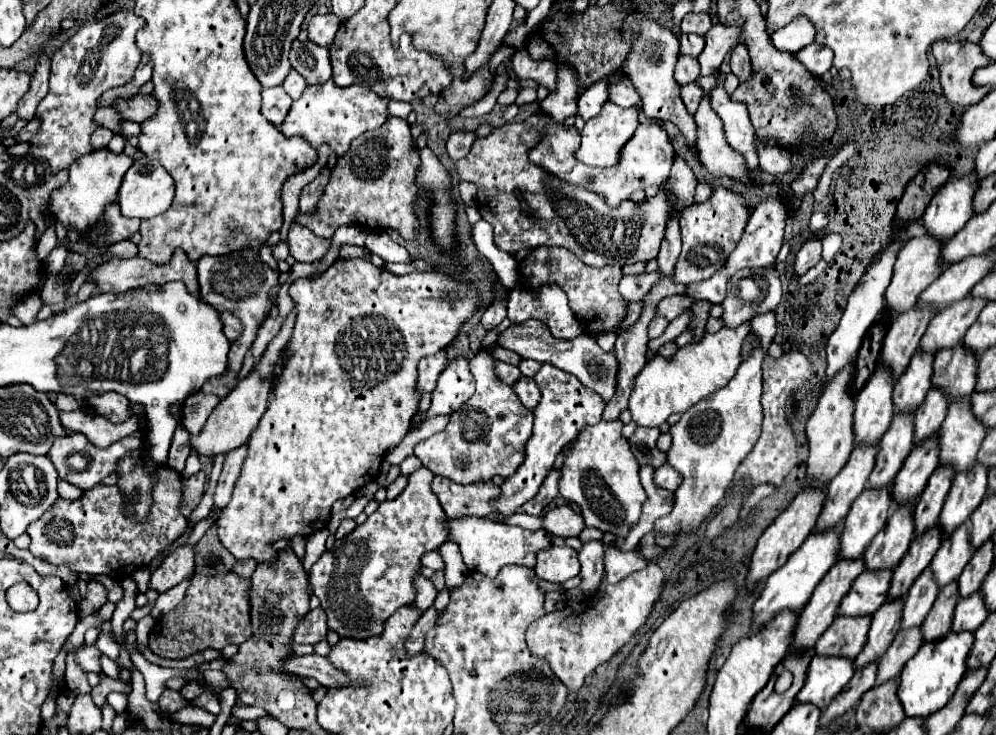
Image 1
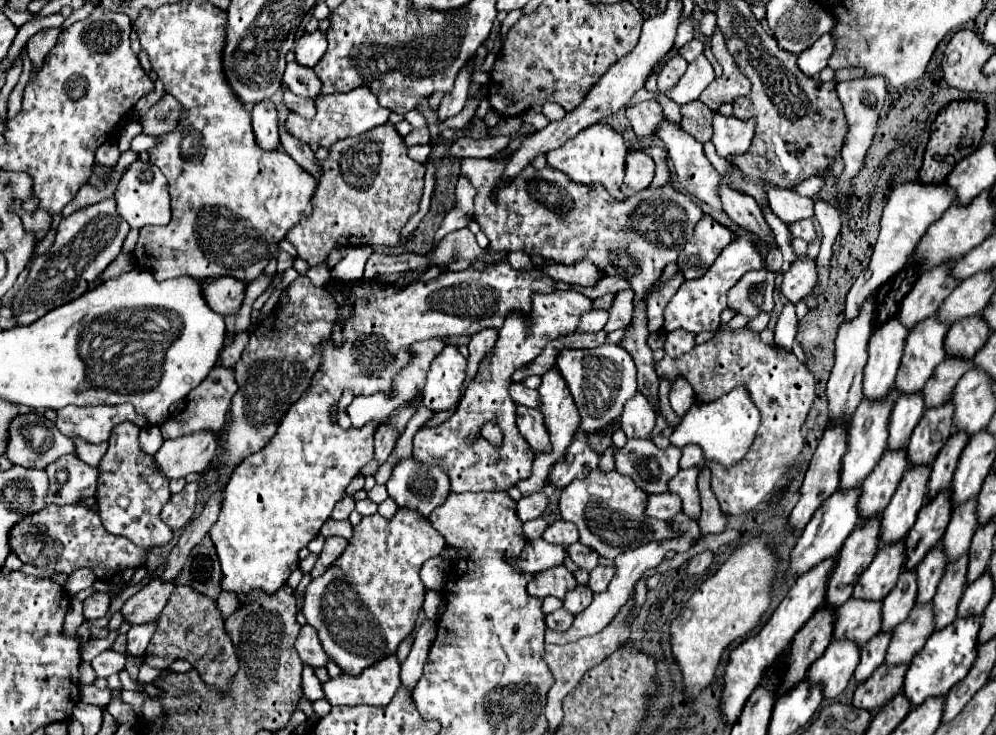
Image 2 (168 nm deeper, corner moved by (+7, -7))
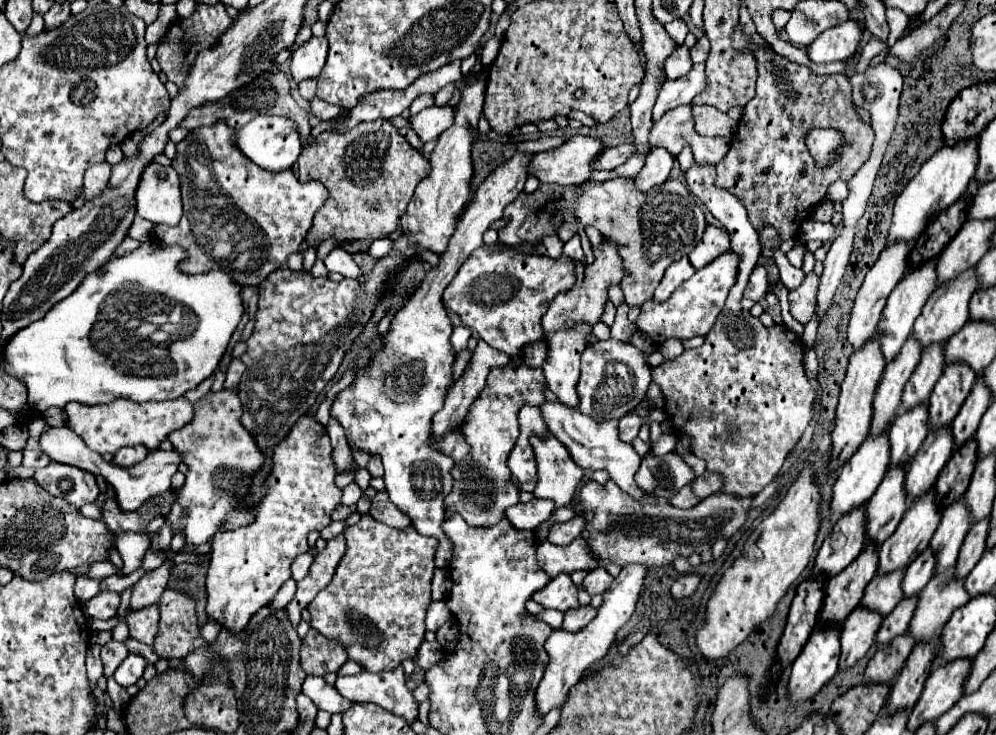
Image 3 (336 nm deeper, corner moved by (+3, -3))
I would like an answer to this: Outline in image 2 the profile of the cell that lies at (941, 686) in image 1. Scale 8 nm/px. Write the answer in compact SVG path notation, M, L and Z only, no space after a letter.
M957 618L945 630L931 634L921 652L917 652L905 672L903 696L911 702L911 706L921 706L927 698L939 698L949 694L955 682L963 680L977 658L977 632L979 618Z

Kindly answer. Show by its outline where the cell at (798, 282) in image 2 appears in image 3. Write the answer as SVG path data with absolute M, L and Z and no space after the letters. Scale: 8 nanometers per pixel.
M807 274L805 282L797 288L789 292L789 306L791 306L791 314L797 322L807 324L815 312L815 296L817 296L817 286L819 286L819 278L815 274Z

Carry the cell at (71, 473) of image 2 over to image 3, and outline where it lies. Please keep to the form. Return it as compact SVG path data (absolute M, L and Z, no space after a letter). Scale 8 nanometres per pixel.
M51 462L49 466L35 470L35 480L51 496L61 496L75 508L95 502L99 496L95 476L75 466Z

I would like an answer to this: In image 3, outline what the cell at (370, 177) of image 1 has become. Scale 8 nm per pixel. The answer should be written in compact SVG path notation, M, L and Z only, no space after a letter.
M389 120L361 122L361 126L345 134L337 130L319 134L315 142L303 150L297 168L297 178L301 182L319 180L329 190L329 198L317 210L307 234L309 244L317 246L333 236L341 242L385 238L397 230L413 190L427 174L427 158L421 156Z

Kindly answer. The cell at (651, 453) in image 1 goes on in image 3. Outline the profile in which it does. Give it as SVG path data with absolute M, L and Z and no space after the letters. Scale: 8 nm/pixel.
M675 452L661 458L647 456L637 472L637 484L655 498L673 498L677 490L691 484L695 478L693 470Z

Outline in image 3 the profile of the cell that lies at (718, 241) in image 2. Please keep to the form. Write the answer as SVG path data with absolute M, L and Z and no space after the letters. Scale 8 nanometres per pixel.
M707 226L699 246L689 254L689 260L695 270L701 270L703 266L713 262L715 258L719 258L727 250L729 250L729 234L723 228Z

